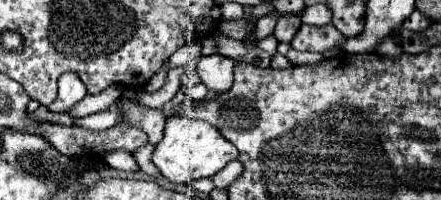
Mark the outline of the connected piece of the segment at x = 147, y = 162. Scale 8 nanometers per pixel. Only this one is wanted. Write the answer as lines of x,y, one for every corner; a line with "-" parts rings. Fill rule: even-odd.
146,143
146,145
142,145
142,147
138,147
136,151
132,151
132,157
136,159
136,163
138,163
138,167
144,171
144,173
148,173
148,175
154,175
154,177
158,177
158,171
156,171
156,167
154,167
154,163
152,163
152,159
150,159
150,155
152,155
152,151
154,151
154,145
150,145
150,143

